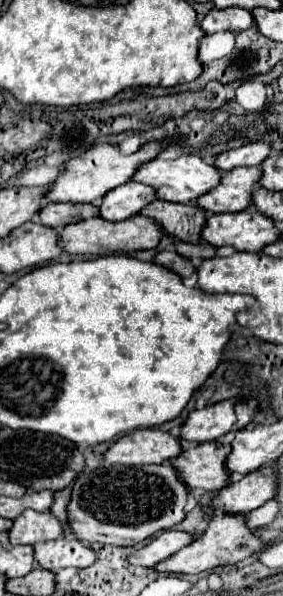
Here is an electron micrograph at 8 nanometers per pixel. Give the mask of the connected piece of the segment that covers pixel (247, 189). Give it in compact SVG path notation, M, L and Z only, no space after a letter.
M259 166L237 168L225 174L225 182L217 190L197 198L197 206L211 214L219 212L243 212L253 204L253 190L259 184L263 170Z

